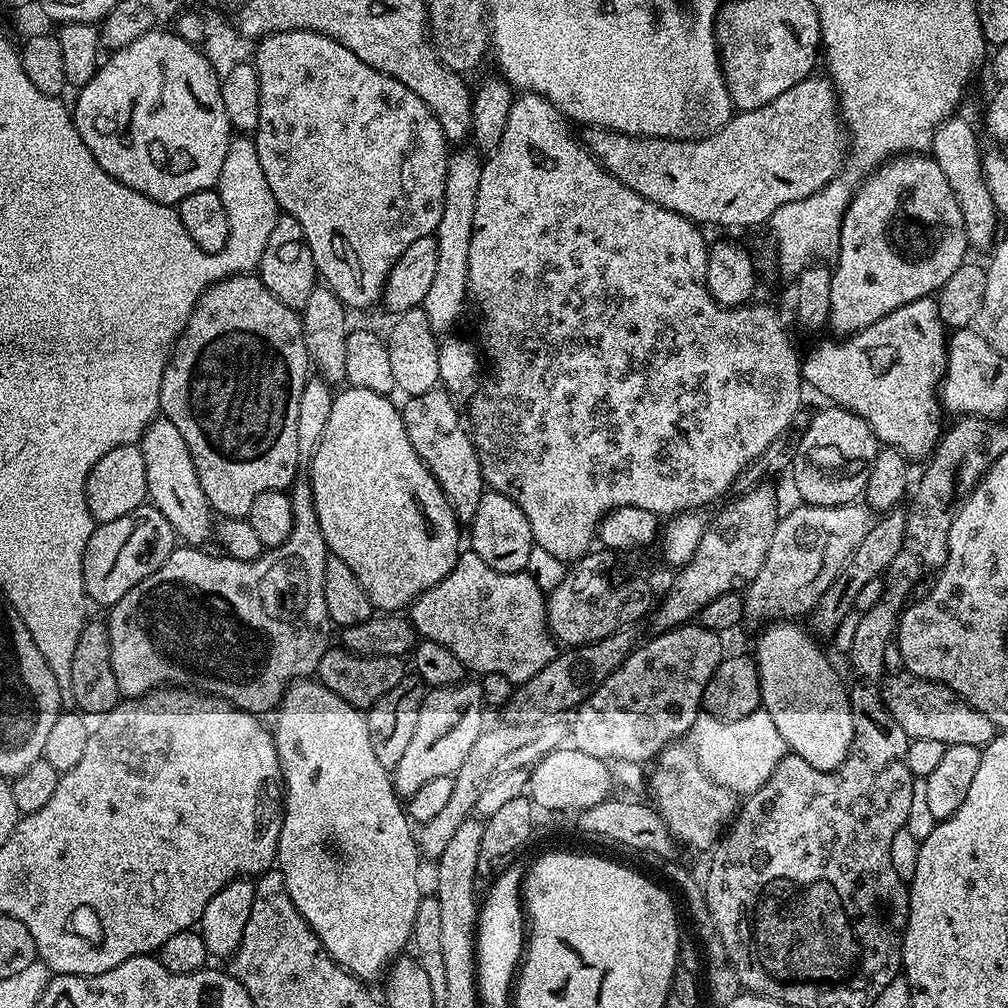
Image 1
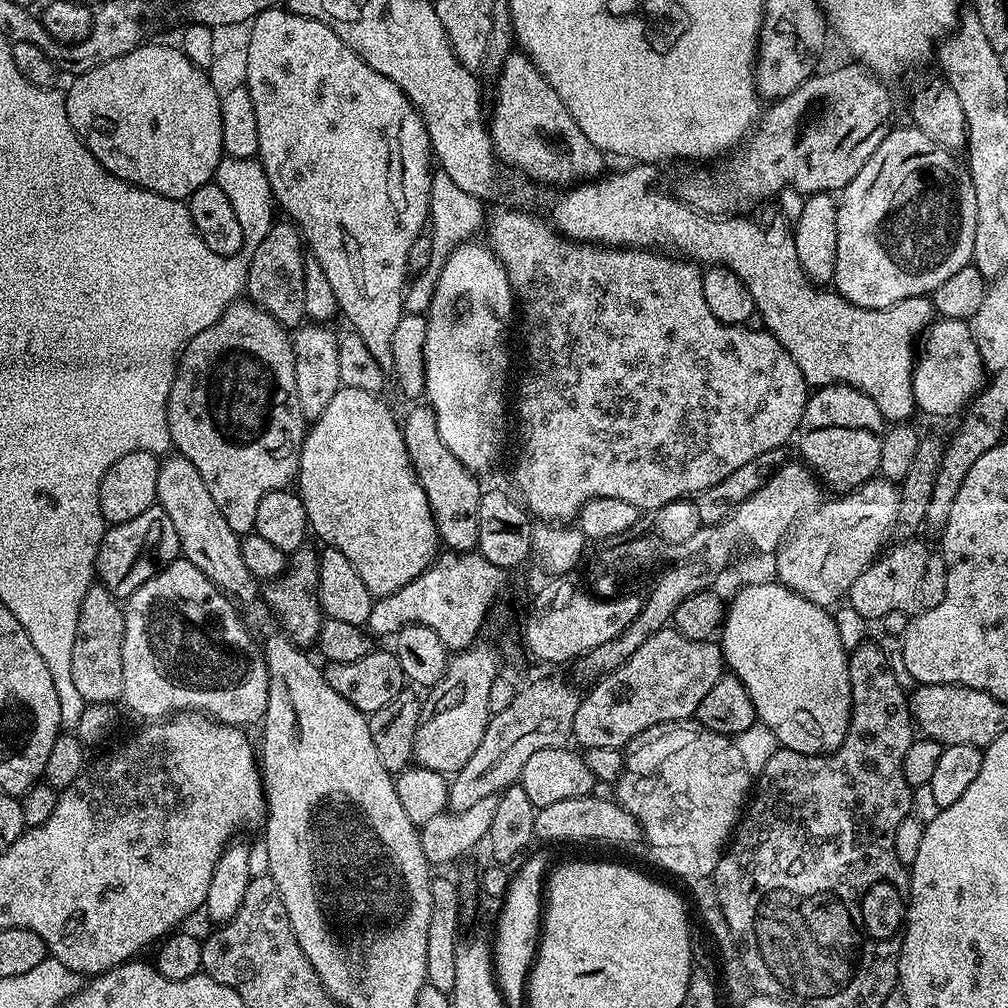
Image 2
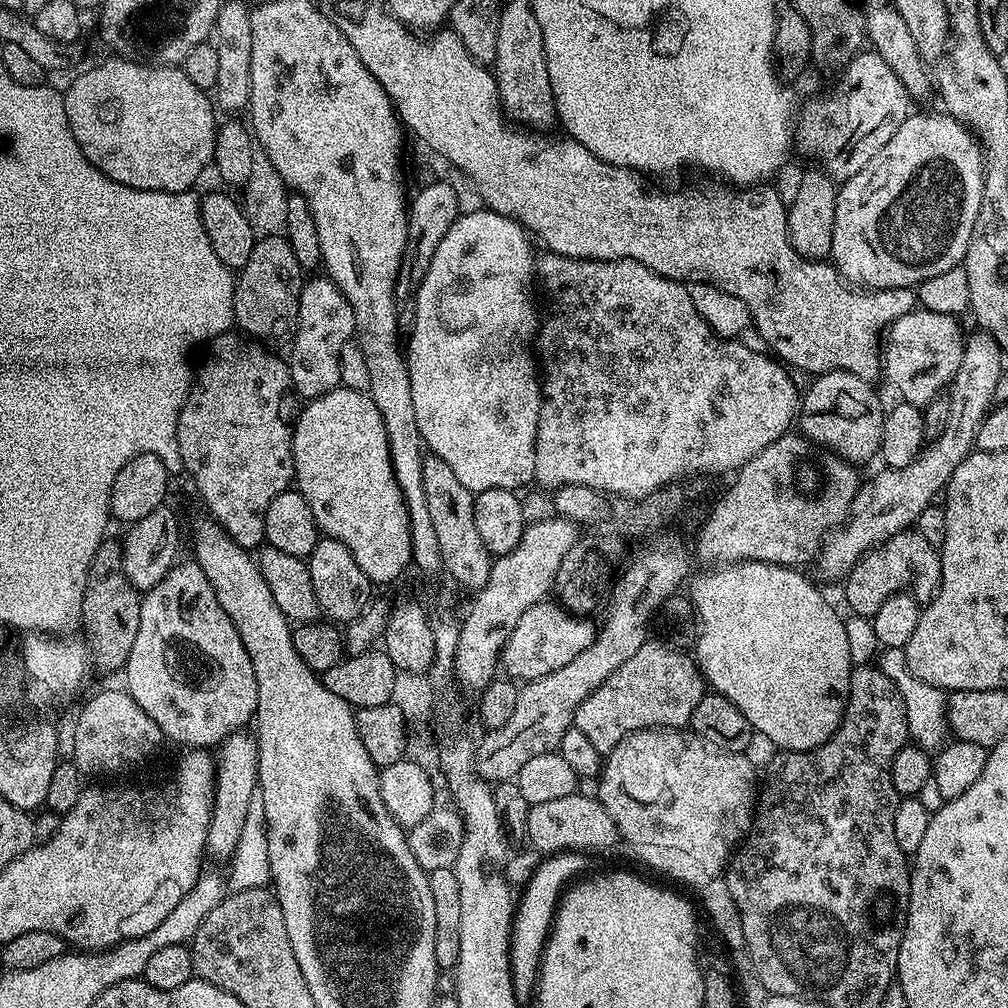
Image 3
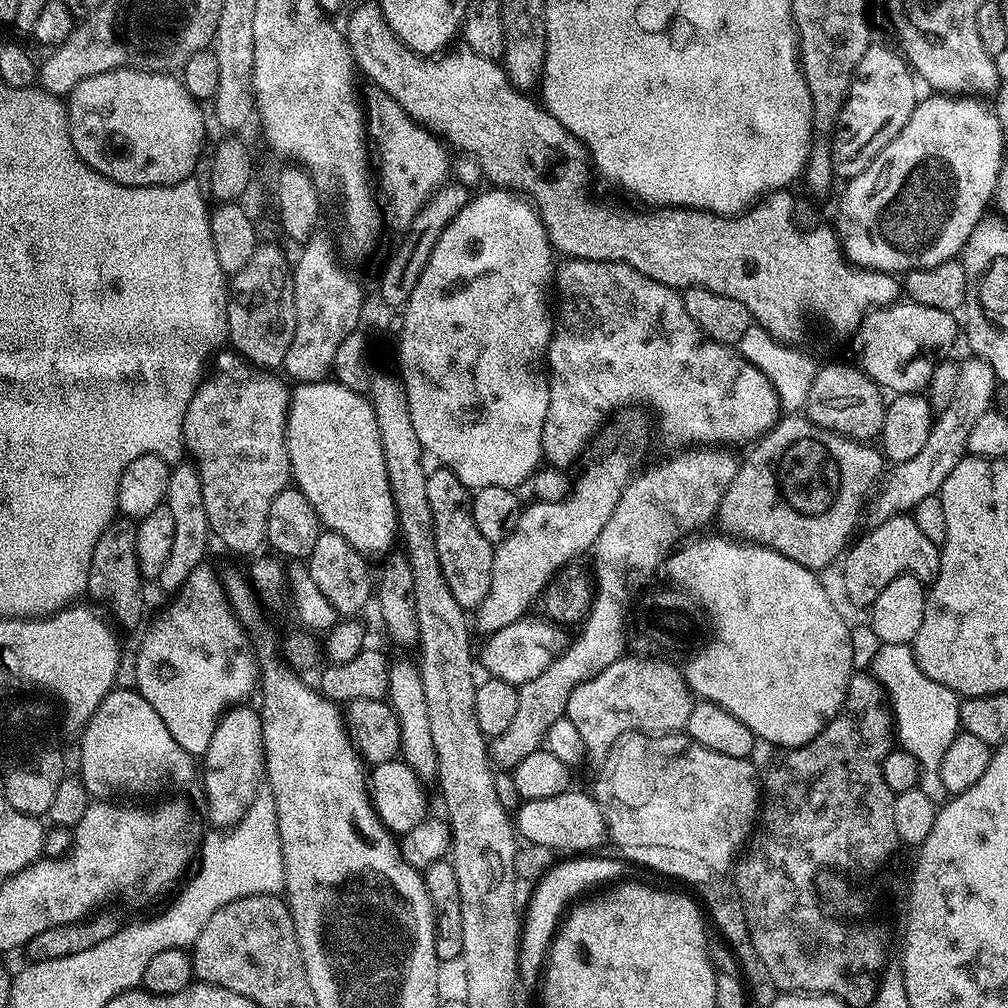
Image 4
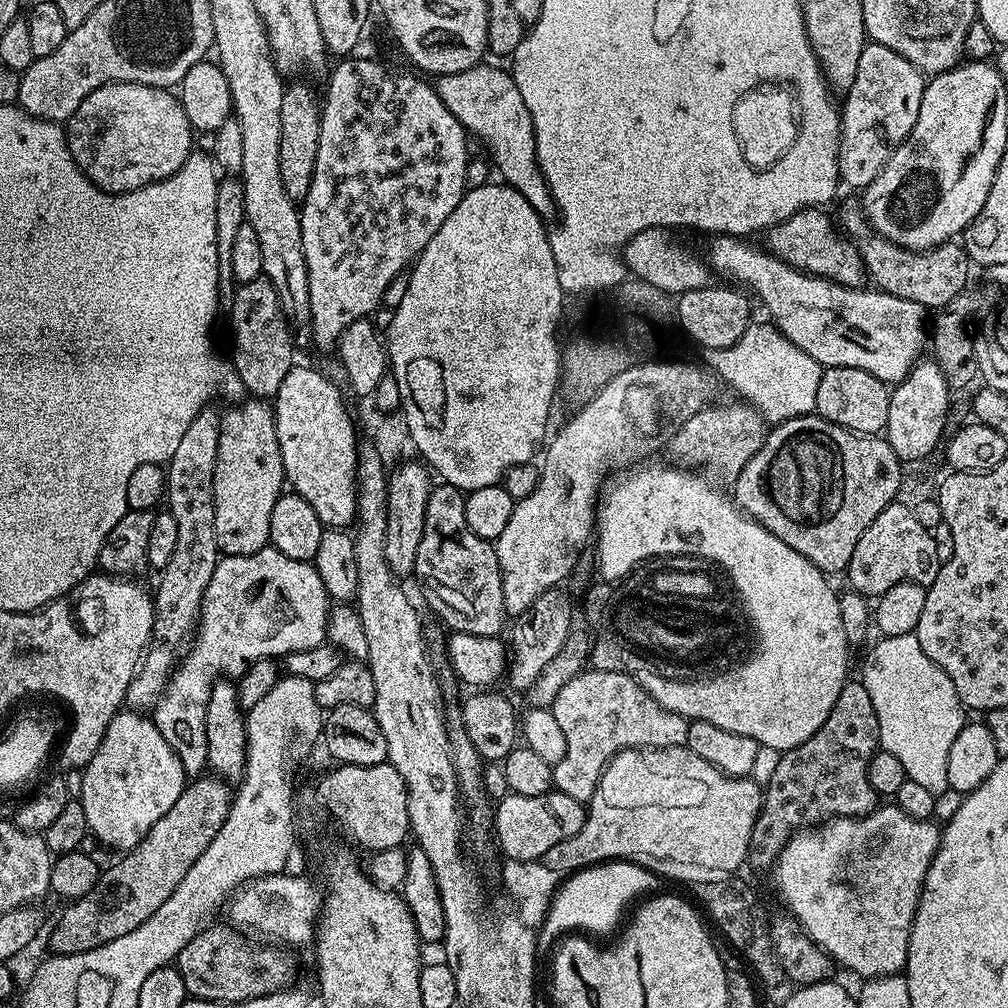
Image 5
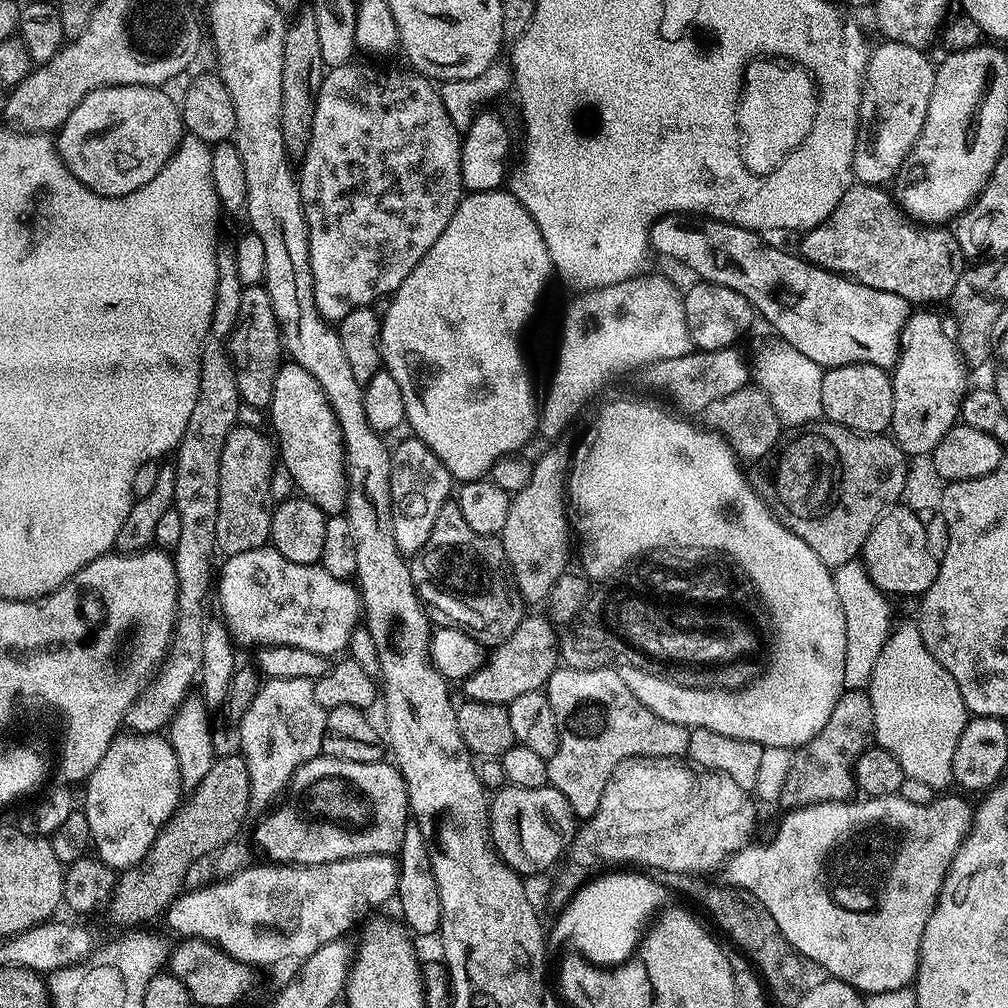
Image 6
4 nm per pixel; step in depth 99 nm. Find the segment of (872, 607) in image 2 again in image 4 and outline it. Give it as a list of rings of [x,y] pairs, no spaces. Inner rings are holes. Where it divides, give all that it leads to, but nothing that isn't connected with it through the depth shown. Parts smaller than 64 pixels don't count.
[[[897,514],[889,520],[880,520],[845,551],[842,557],[844,592],[854,603],[871,606],[882,590],[900,575],[910,574],[923,582],[935,580],[940,569],[940,548],[912,518],[908,514]]]

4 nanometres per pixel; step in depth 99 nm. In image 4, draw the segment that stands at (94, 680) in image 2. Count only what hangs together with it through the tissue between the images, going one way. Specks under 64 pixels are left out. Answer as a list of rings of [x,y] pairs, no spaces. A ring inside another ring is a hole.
[[[128,518],[113,520],[106,530],[102,530],[102,538],[98,538],[98,546],[94,546],[94,554],[90,558],[90,578],[88,579],[89,597],[105,600],[113,612],[130,628],[134,627],[144,612],[145,577],[140,575],[140,563],[136,547],[136,524]]]

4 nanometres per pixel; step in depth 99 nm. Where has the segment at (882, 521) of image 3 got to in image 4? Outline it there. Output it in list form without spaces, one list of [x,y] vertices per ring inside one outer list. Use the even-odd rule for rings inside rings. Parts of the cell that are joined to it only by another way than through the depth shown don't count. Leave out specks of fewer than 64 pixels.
[[[968,358],[968,361],[960,364],[954,398],[950,398],[950,406],[939,409],[938,418],[933,419],[932,433],[930,438],[926,438],[926,446],[922,446],[922,450],[918,450],[918,454],[914,454],[914,458],[910,458],[905,464],[892,464],[890,471],[883,477],[875,497],[877,517],[880,520],[911,513],[911,508],[918,507],[931,496],[933,499],[939,493],[942,482],[946,482],[946,474],[950,474],[950,470],[954,470],[954,466],[958,466],[958,462],[966,455],[970,429],[974,422],[978,422],[982,414],[989,412],[997,395],[998,381],[986,361]]]

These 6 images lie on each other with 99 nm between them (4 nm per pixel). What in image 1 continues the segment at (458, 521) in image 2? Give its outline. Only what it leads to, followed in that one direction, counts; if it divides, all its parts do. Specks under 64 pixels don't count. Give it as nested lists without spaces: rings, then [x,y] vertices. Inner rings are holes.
[[[437,386],[427,390],[424,394],[407,397],[404,400],[405,404],[402,404],[402,415],[406,434],[410,438],[414,450],[420,455],[425,466],[430,470],[430,474],[436,476],[436,480],[440,483],[440,489],[446,494],[457,520],[470,522],[474,518],[474,514],[478,514],[478,502],[482,502],[482,494],[486,491],[486,485],[480,459],[475,446],[472,445],[469,429],[462,419],[461,409],[459,412],[452,400],[455,400],[453,393]]]

